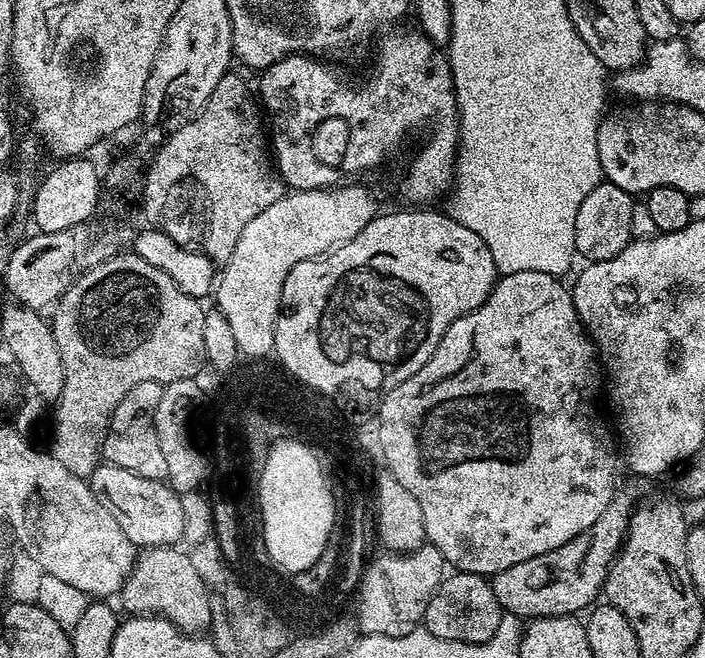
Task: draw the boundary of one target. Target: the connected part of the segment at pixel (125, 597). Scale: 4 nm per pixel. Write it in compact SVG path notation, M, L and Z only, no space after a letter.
M158 546L143 549L137 555L135 566L120 587L118 601L119 607L124 607L132 616L162 616L182 632L200 634L214 620L208 592L209 585L194 570L194 562L183 547Z

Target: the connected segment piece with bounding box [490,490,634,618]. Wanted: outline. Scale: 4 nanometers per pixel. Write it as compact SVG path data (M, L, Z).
M624 490L617 491L616 497L610 506L606 506L602 518L598 518L594 526L570 538L570 542L558 546L558 550L538 554L538 558L526 558L526 562L518 562L518 566L509 566L507 570L491 576L494 598L498 598L501 609L521 618L570 616L591 609L604 591L610 566L616 561L628 534L628 521L633 511L631 498Z

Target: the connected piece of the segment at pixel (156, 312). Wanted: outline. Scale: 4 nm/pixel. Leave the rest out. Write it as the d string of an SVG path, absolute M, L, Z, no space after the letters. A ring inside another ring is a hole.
M135 254L111 256L109 260L81 271L56 301L50 323L62 358L65 380L54 404L56 409L52 412L50 451L70 474L88 478L100 465L102 441L108 435L125 397L131 395L138 382L165 385L179 380L196 380L199 372L206 368L206 341L202 339L206 308L200 304L203 303L197 297L182 294L182 290L174 286L174 278L170 278L170 274L162 274L162 270L150 266L150 262Z

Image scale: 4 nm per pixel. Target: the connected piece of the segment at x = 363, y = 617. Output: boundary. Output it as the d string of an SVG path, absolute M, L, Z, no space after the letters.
M425 543L423 548L413 552L401 552L399 554L373 555L370 563L365 567L358 587L354 592L356 598L356 618L354 624L365 636L401 636L410 634L416 628L421 627L426 606L430 606L430 598L440 588L440 581L446 575L446 565L442 554L433 544Z

